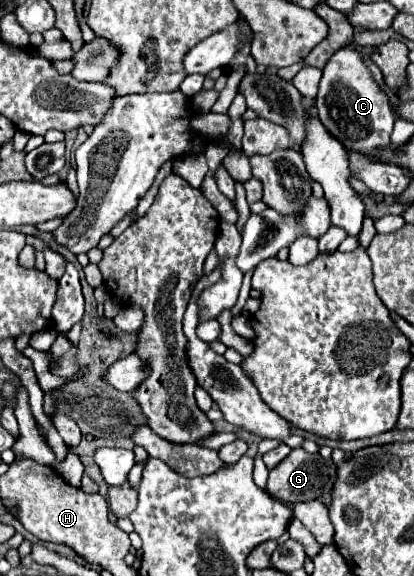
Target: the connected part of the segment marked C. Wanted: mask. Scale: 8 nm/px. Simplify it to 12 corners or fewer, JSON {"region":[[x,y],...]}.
{"region":[[354,43],[324,67],[316,109],[350,151],[390,145],[394,115]]}

